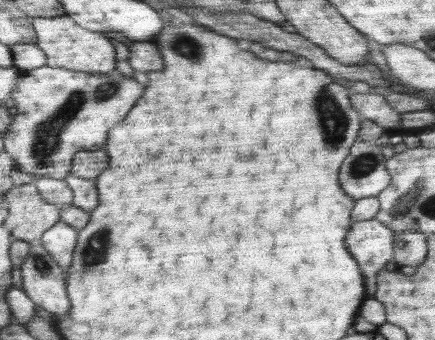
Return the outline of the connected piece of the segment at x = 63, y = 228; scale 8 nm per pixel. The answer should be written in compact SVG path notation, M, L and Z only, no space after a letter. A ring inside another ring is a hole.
M60 221L45 231L39 243L64 271L73 262L73 251L76 249L78 239L79 231Z

